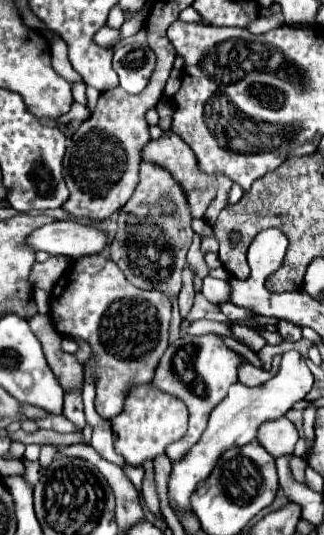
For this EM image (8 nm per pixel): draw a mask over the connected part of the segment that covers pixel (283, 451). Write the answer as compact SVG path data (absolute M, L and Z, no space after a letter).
M286 416L270 420L270 422L264 422L258 428L258 442L274 458L290 454L294 450L296 440L298 440L298 432L296 432L294 424Z

